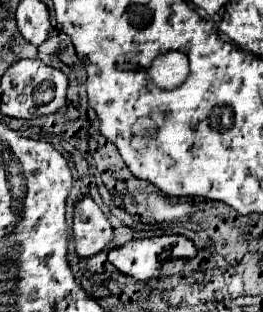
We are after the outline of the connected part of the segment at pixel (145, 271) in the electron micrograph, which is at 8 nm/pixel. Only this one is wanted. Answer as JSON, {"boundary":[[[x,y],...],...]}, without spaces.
{"boundary":[[[162,235],[148,239],[134,239],[108,251],[108,261],[138,281],[160,275],[160,263],[168,259],[192,259],[196,247],[182,235]]]}

